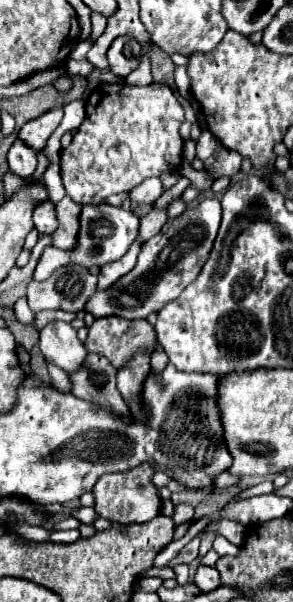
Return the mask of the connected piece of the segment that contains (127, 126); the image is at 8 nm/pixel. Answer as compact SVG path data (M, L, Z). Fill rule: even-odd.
M152 82L144 88L116 84L100 84L86 100L86 118L72 138L72 144L62 150L62 184L66 196L78 204L100 204L112 194L130 192L140 182L162 172L176 172L182 164L184 140L180 138L180 124L184 122L184 108L174 96L172 88L162 82Z

